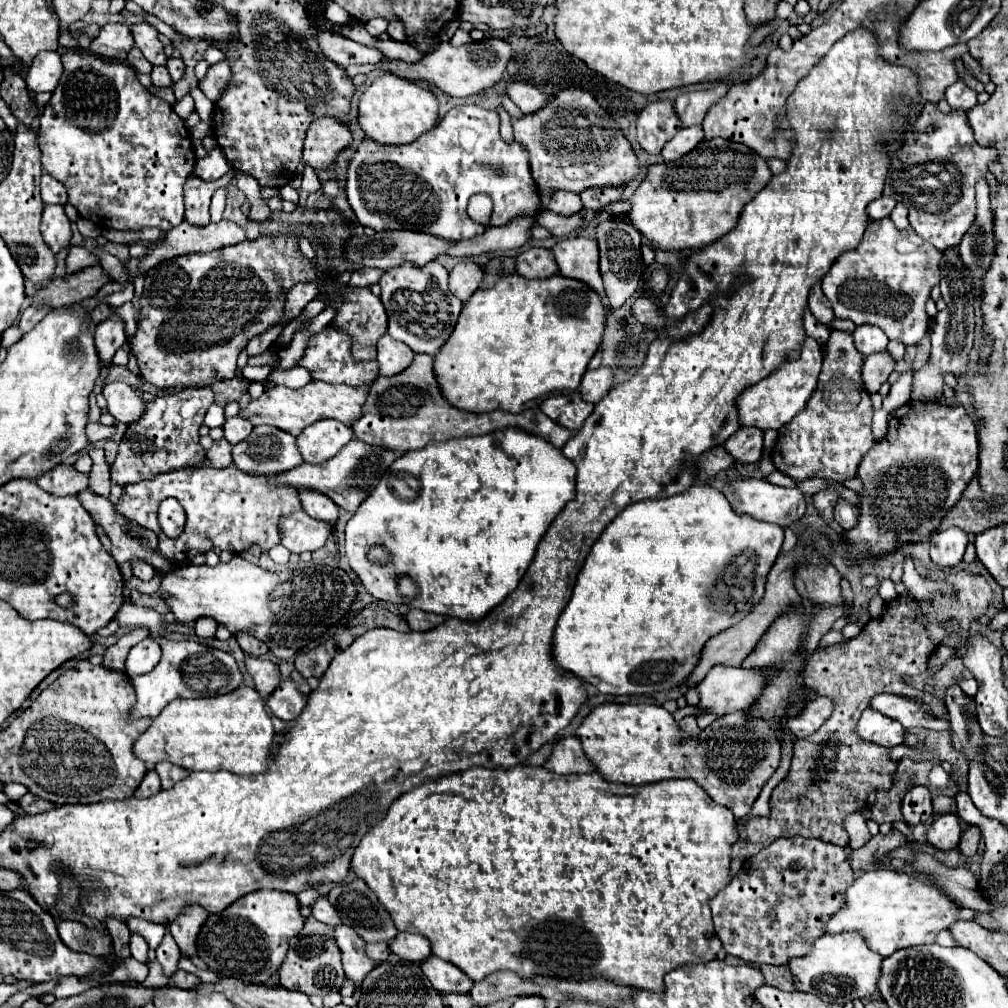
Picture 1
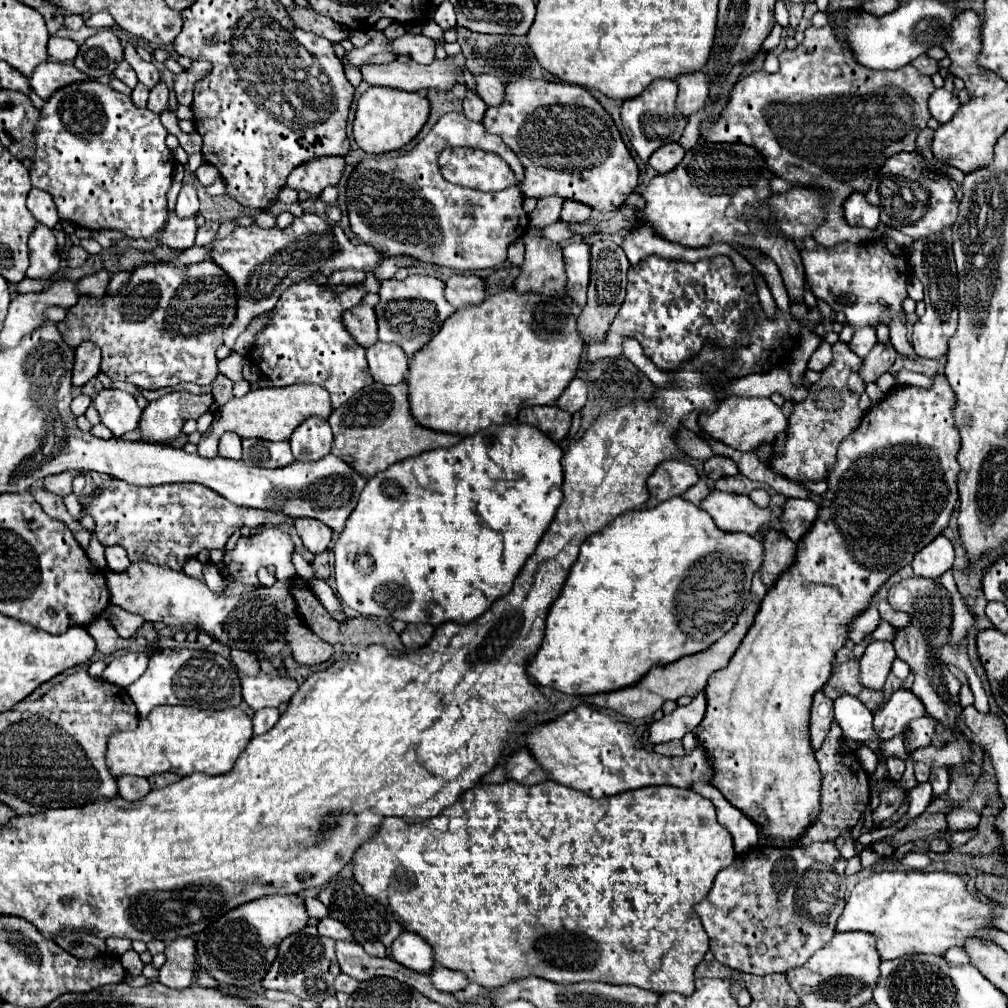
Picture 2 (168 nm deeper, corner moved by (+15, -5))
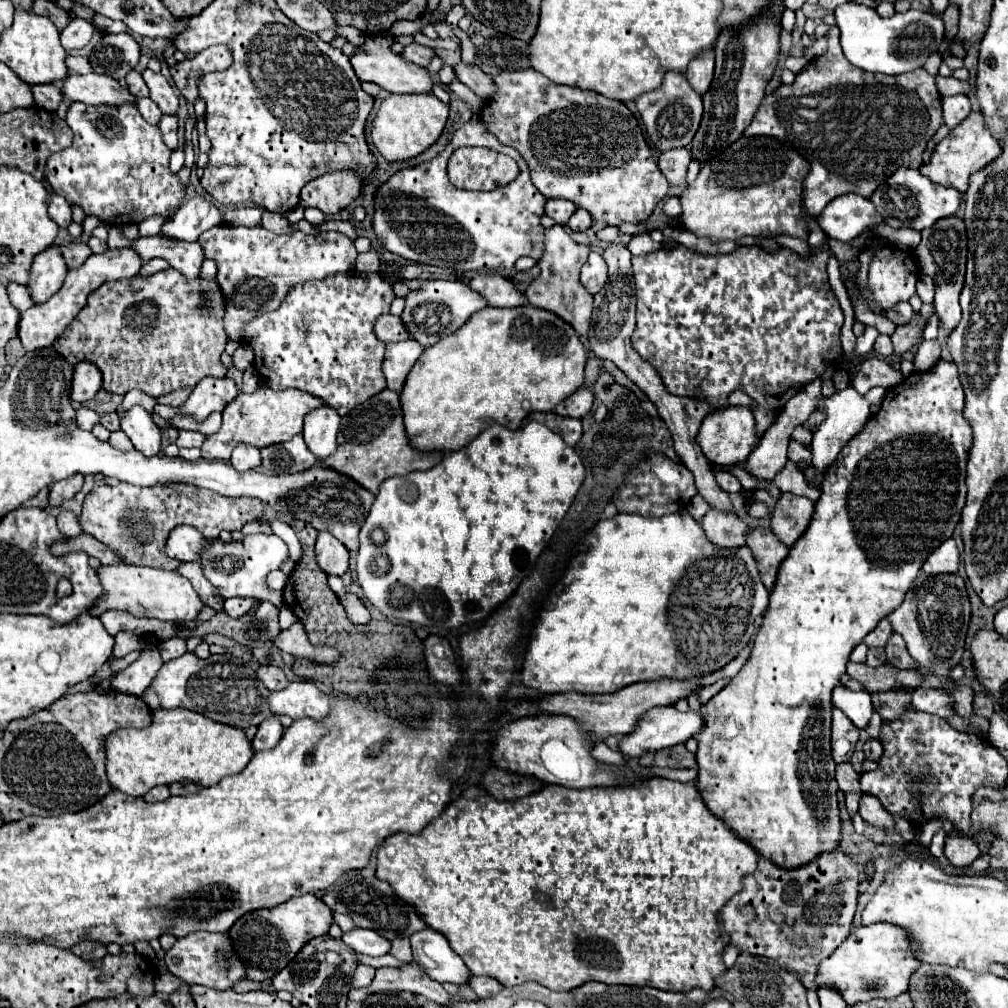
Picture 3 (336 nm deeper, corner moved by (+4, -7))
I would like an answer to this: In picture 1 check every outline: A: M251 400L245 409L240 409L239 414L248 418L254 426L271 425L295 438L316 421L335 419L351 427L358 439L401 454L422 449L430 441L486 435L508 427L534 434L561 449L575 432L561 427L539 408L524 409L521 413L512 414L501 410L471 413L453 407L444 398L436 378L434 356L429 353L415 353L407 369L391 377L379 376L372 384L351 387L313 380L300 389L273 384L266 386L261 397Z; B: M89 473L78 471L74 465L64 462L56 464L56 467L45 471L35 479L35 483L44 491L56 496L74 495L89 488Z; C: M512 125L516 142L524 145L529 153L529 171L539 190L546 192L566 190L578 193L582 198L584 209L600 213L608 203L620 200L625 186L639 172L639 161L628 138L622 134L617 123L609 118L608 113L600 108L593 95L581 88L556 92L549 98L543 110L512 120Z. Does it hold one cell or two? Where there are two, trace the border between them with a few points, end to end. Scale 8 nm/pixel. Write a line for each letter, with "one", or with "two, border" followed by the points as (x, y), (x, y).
A: two, border (371, 384), (363, 403), (361, 414), (351, 425), (351, 428)
B: one
C: two, border (624, 186), (588, 186), (578, 193)

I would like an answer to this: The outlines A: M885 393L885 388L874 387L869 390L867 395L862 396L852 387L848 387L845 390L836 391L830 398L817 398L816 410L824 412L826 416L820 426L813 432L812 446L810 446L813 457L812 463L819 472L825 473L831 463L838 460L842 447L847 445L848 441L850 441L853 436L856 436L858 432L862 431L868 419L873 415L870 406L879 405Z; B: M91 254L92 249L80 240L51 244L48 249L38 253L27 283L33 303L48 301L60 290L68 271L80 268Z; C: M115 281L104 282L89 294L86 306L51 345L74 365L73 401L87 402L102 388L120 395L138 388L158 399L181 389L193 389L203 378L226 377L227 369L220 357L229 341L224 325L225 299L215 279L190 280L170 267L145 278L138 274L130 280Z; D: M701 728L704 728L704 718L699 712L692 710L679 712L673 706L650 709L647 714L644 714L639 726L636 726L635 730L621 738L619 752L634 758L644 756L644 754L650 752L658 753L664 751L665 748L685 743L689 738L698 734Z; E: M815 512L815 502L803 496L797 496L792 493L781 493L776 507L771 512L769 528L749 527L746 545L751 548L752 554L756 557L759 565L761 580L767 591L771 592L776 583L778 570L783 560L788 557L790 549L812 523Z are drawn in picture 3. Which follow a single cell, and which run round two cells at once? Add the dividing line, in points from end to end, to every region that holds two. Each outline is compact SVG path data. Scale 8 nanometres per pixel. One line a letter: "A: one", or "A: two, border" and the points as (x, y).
A: one
B: two, border (58, 244), (64, 263), (69, 269)
C: two, border (74, 365), (83, 359), (91, 361), (101, 373), (102, 387)
D: one
E: two, border (771, 527), (772, 531), (790, 547)

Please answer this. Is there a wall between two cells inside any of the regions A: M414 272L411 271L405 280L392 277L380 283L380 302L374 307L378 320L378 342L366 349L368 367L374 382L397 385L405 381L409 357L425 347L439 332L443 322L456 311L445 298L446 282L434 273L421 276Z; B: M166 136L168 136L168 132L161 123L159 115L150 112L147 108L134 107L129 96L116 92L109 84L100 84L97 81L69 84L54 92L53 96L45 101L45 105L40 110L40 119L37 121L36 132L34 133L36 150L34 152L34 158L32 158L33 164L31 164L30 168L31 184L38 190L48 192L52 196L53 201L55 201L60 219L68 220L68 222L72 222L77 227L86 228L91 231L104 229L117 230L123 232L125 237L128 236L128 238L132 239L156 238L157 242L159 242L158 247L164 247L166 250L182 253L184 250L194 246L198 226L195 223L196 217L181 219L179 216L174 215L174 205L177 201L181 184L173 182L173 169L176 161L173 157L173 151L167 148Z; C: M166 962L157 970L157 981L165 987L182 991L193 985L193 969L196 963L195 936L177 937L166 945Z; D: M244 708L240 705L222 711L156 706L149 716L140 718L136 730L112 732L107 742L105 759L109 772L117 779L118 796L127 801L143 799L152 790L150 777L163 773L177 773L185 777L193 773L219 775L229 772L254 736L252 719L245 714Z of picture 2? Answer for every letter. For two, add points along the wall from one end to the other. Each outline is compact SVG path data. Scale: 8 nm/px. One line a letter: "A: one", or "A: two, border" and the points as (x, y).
A: two, border (378, 341), (395, 341), (408, 357)
B: two, border (174, 182), (167, 193), (167, 218), (157, 237)
C: one
D: two, border (117, 779), (122, 775), (128, 774), (148, 779)

